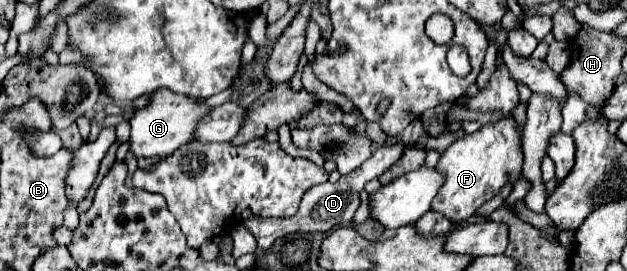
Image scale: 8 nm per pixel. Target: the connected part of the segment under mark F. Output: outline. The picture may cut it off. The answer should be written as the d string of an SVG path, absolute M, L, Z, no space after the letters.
M503 117L495 123L483 125L479 131L465 135L461 139L457 139L439 159L437 169L445 175L445 185L439 189L439 193L435 195L431 207L433 211L443 213L447 219L467 219L471 215L475 215L475 211L491 201L495 195L499 195L499 191L507 185L507 183L515 183L521 175L521 167L523 167L523 143L521 143L521 129L517 125L517 121L513 117Z

